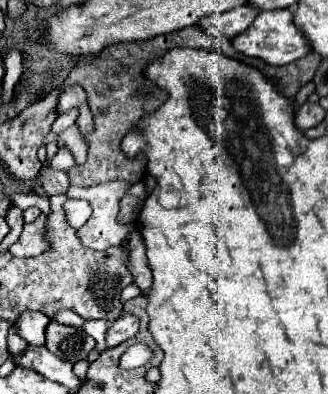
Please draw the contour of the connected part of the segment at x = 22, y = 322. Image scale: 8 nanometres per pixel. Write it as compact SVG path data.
M24 312L24 316L20 316L16 320L16 326L18 326L20 336L28 344L40 346L40 344L44 344L44 330L46 330L48 322L50 322L50 318L44 316L42 312Z

